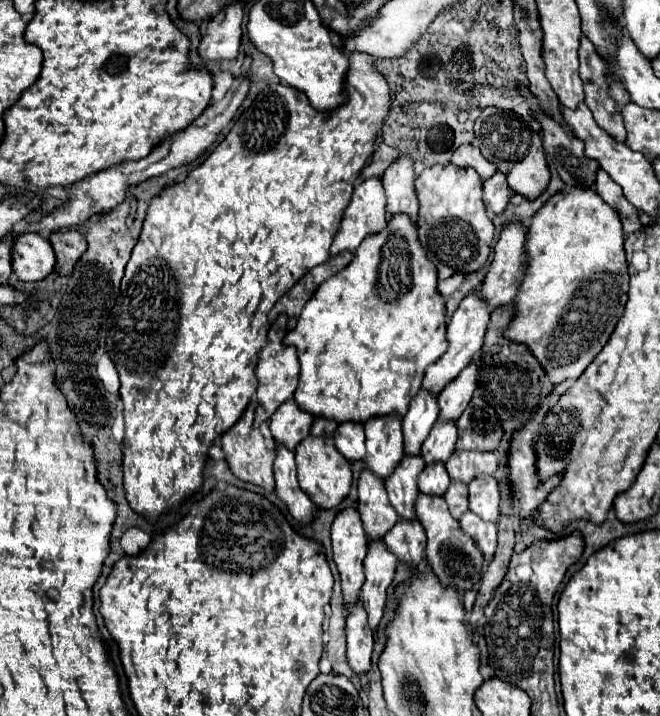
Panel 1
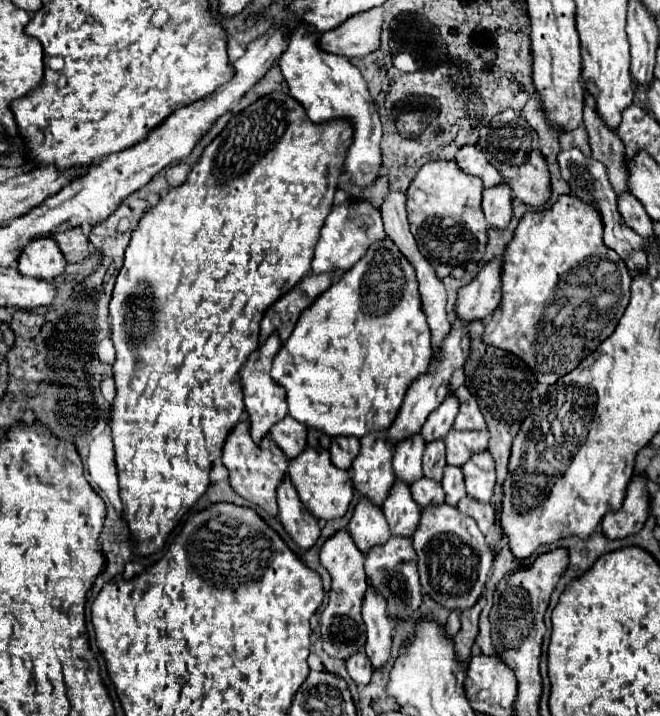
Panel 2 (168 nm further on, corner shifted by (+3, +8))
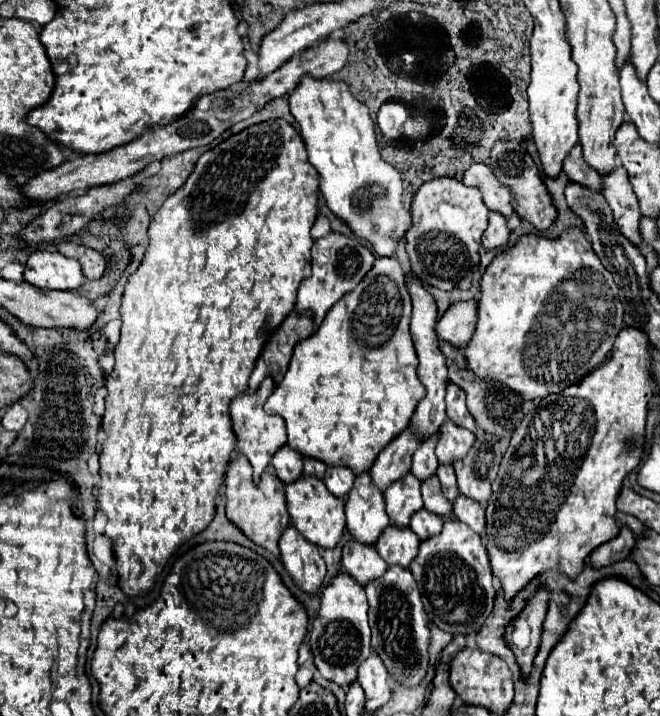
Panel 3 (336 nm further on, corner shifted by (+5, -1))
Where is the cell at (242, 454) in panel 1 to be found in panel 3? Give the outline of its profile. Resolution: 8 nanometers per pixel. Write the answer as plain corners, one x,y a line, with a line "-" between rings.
237,457
233,463
229,463
227,469
227,519
239,527
243,531
245,537
249,537
255,545
271,551
275,557
279,557
279,537
283,535
283,531
289,527
289,517
287,517
287,505
285,505
285,485
269,471
263,473
259,485
253,483
251,479
251,465
247,461
247,457

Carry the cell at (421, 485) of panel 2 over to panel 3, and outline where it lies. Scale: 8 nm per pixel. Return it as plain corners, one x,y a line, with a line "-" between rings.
425,509
417,511
417,513
411,517
411,531
413,531
415,535
419,535
421,541
427,539
427,537
439,535
441,529
443,529
443,519
437,517
437,515
433,515
433,513
429,513
429,511
425,511

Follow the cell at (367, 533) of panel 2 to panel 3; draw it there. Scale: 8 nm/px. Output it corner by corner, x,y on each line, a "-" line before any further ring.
351,539
343,547
341,569
361,587
365,587
367,581
375,581
375,577
381,577
387,571
387,563
379,557
373,545
363,545

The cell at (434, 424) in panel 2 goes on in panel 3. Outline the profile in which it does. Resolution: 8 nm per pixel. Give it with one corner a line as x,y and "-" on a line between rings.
437,435
423,441
421,447
413,455
411,473
415,473
415,477
419,481
425,481
427,477
431,477
437,471
439,463
437,463
437,457
435,457
435,445
437,445

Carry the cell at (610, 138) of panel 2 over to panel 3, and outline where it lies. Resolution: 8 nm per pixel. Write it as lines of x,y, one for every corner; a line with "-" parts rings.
619,165
615,167
609,175
603,177
603,197
607,199
611,211
613,211
613,219
617,229
635,245
641,247
643,239
639,233
639,205
637,205
637,197
629,185
629,177
627,171

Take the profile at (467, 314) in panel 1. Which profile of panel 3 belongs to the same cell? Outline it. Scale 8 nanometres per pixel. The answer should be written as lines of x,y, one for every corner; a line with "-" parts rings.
407,427
399,437
395,437
395,441
391,441
379,453
369,473
371,479
375,481
375,487
379,487
381,493
383,489
387,489
387,485
391,485
391,481
403,477
403,473
411,469
411,457
417,447
419,447
417,435

